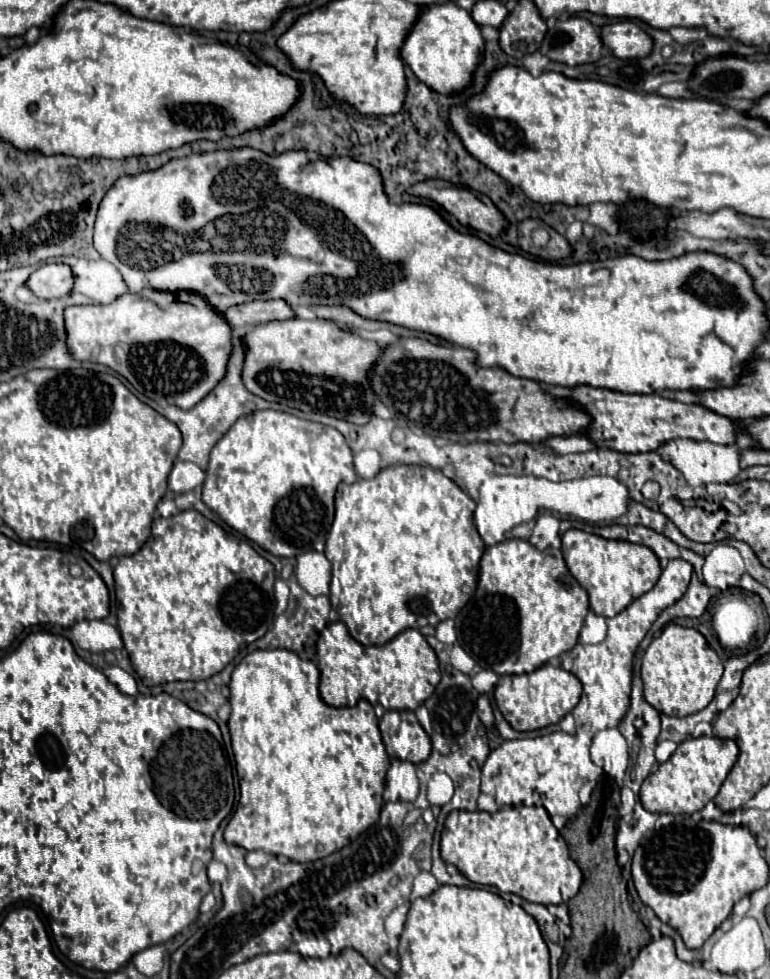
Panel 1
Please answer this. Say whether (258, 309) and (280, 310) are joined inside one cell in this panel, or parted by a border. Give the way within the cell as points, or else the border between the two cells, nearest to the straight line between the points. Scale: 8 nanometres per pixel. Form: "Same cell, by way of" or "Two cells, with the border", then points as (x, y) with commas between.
Same cell, by way of (269, 308)

